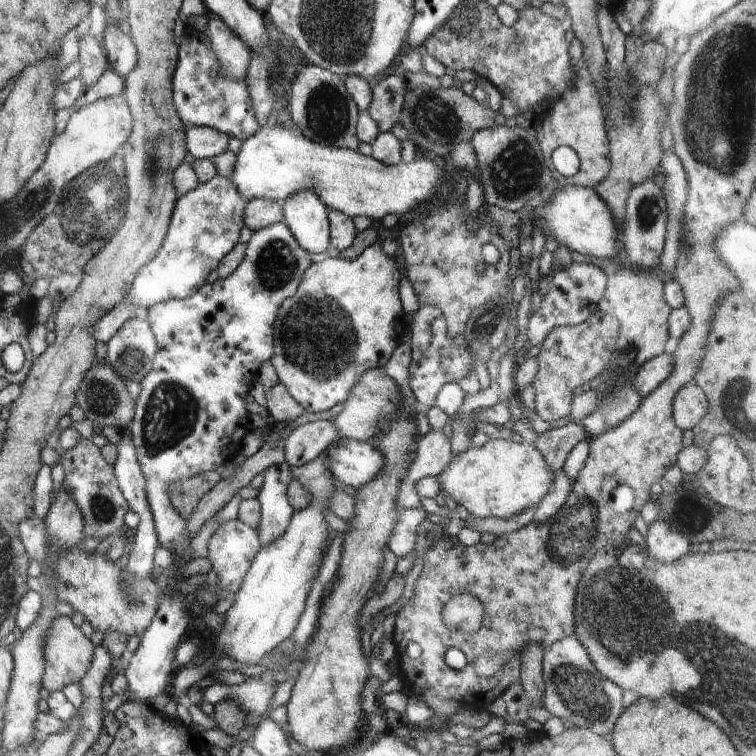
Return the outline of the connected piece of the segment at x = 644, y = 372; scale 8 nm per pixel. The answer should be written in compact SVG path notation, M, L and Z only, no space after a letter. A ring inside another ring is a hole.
M662 353L653 359L642 363L637 370L632 386L642 399L654 392L667 376L670 376L673 367L673 356Z

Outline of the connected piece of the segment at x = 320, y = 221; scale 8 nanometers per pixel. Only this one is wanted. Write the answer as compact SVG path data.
M312 191L293 194L281 202L284 223L301 247L310 254L328 250L331 228L328 208Z

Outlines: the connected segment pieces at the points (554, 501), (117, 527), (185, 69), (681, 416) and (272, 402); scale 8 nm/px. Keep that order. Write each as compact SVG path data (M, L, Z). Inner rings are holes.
M562 469L554 472L554 478L546 494L537 504L534 513L534 521L545 521L554 516L556 511L567 501L568 495L573 489L574 480Z
M81 438L73 449L64 452L61 461L65 472L62 487L74 497L82 513L85 538L91 536L102 540L115 537L124 540L130 536L130 530L124 523L129 504L118 486L113 466L102 456L101 449L90 439Z
M196 30L181 38L179 59L173 74L173 101L178 116L185 126L215 128L229 139L245 141L260 128L247 82L245 77L225 77L221 73L219 60L209 43L208 35Z
M693 381L685 384L674 397L672 416L683 432L694 430L708 412L708 397Z
M282 383L265 390L266 407L275 426L286 425L296 420L305 410L287 391Z

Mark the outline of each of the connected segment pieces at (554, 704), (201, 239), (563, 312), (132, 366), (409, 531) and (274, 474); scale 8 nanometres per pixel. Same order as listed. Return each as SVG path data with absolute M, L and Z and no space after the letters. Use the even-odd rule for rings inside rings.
M566 636L553 642L543 652L542 666L545 693L541 704L552 717L568 719L576 727L586 727L609 737L624 710L623 690L596 672L580 641L574 636Z
M216 175L177 198L171 221L160 250L135 276L125 300L142 314L153 304L170 299L183 299L195 293L212 270L239 242L245 198L226 177Z
M596 261L590 263L575 263L559 270L552 278L550 290L543 297L540 307L530 315L526 336L532 346L542 346L546 336L556 327L570 327L584 323L590 315L596 314L597 304L604 296L607 276Z
M144 316L128 319L116 334L106 343L107 353L105 362L109 364L118 376L128 384L130 381L141 383L151 371L153 358L157 351L157 342Z
M402 509L398 522L394 525L393 535L390 537L388 547L397 558L404 558L414 551L416 530L418 524L426 518L424 509Z
M284 460L266 469L264 482L257 499L261 506L261 517L256 528L261 549L274 544L285 532L294 514L287 492L292 468Z

